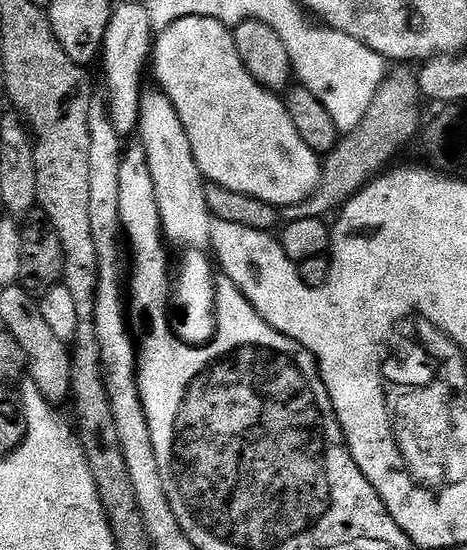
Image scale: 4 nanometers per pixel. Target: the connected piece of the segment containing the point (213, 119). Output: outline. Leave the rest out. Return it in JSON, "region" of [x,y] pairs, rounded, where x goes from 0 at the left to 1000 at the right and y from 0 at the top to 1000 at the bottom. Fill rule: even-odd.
{"region":[[[409,29],[373,40],[364,51],[349,53],[330,73],[330,85],[321,104],[321,131],[323,136],[325,131],[334,136],[334,153],[343,158],[336,162],[358,175],[362,187],[373,193],[373,200],[394,231],[398,251],[407,258],[413,291],[424,309],[437,318],[439,329],[452,331],[460,340],[482,342],[493,349],[514,349],[520,356],[559,364],[593,382],[627,378],[632,371],[647,371],[675,353],[677,342],[685,336],[687,285],[672,273],[664,273],[664,265],[655,265],[655,258],[647,258],[638,236],[630,236],[630,222],[621,222],[610,184],[576,167],[574,162],[563,160],[533,135],[527,120],[518,120],[518,105],[510,105],[510,91],[505,89],[497,58],[473,44],[469,36]]]}

